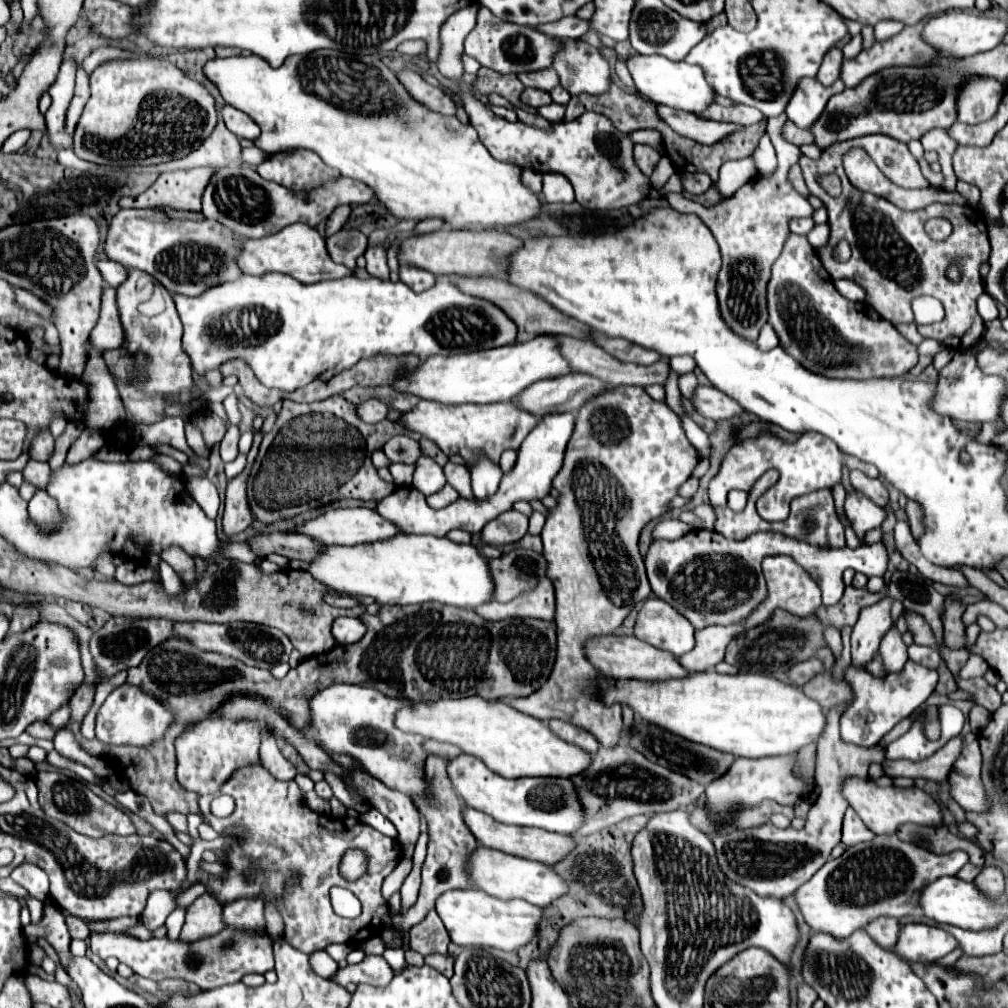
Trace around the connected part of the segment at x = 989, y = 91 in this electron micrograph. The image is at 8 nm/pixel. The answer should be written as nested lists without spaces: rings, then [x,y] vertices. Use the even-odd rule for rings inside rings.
[[[969,76],[957,94],[957,122],[961,124],[981,124],[993,118],[997,106],[1003,98],[1005,86],[995,82],[995,78]]]

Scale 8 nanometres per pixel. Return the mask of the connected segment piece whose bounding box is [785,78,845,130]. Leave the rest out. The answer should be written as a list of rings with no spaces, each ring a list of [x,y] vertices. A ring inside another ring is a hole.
[[[803,78],[793,94],[793,98],[789,100],[789,106],[785,110],[787,118],[803,130],[811,130],[813,122],[817,122],[817,118],[823,114],[827,100],[843,91],[845,84],[843,82],[835,82],[833,86],[825,88],[821,82],[813,80],[813,78]]]

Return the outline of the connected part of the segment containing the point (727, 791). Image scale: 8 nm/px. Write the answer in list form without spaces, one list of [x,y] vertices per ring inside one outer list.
[[[777,756],[777,758],[759,758],[759,760],[737,758],[731,770],[723,778],[711,782],[705,790],[707,794],[705,810],[709,818],[717,824],[715,834],[733,832],[735,828],[729,826],[733,814],[745,808],[755,808],[763,800],[775,800],[779,804],[795,804],[801,798],[801,794],[805,794],[807,790],[807,782],[801,776],[797,776],[795,770],[797,770],[797,756]]]

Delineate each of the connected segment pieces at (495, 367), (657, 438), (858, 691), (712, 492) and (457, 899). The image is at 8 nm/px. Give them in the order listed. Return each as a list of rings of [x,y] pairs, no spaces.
[[[537,336],[529,342],[515,342],[493,350],[465,352],[455,356],[431,356],[413,374],[401,378],[395,386],[401,392],[441,404],[491,404],[515,400],[527,386],[539,380],[557,378],[573,372],[561,354],[561,342],[553,336]]]
[[[617,386],[577,412],[575,432],[567,444],[565,462],[559,474],[553,478],[553,488],[559,492],[557,506],[549,508],[547,522],[543,526],[543,556],[547,558],[547,576],[557,594],[557,662],[545,682],[545,688],[537,690],[523,700],[507,702],[519,712],[525,712],[539,720],[559,718],[573,722],[579,728],[589,730],[601,746],[615,746],[621,740],[621,706],[607,706],[599,696],[599,680],[605,678],[585,656],[585,642],[597,636],[611,636],[633,610],[633,606],[651,594],[651,586],[645,574],[645,562],[639,554],[639,536],[647,522],[667,514],[671,500],[679,494],[679,488],[689,480],[699,462],[697,450],[689,444],[679,416],[665,404],[653,400],[639,386]]]
[[[907,660],[901,672],[887,674],[883,680],[873,678],[867,670],[857,666],[845,668],[845,680],[851,684],[855,692],[853,706],[849,706],[841,716],[841,740],[847,744],[857,744],[863,748],[871,748],[879,744],[879,740],[903,718],[915,714],[915,710],[931,696],[937,686],[939,674],[937,670],[925,668],[913,660]]]
[[[759,432],[755,438],[749,438],[745,442],[739,442],[737,446],[733,446],[723,464],[719,474],[711,480],[708,488],[708,496],[712,506],[723,506],[727,502],[728,493],[737,488],[737,490],[747,490],[745,486],[753,486],[753,482],[767,472],[769,468],[779,472],[779,504],[765,504],[765,520],[769,522],[777,522],[777,520],[785,520],[787,512],[789,512],[789,502],[797,496],[803,494],[811,494],[823,488],[835,488],[837,484],[841,484],[843,478],[843,466],[847,466],[849,470],[861,470],[863,474],[877,478],[877,468],[873,468],[871,464],[865,464],[861,460],[857,460],[855,456],[849,456],[845,452],[841,452],[833,440],[821,436],[821,434],[803,434],[801,438],[797,438],[795,442],[785,442],[781,438],[777,438],[771,432]]]
[[[449,890],[439,896],[437,914],[441,916],[451,940],[459,946],[481,946],[497,948],[503,952],[515,952],[529,944],[539,928],[543,918],[543,908],[533,906],[525,900],[501,900],[485,894],[483,890]]]

